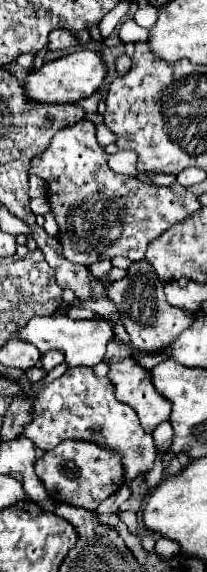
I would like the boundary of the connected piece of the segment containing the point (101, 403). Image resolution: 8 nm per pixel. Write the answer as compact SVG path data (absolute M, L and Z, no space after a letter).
M68 367L62 377L54 383L38 389L34 401L34 419L24 429L24 435L34 441L42 451L54 449L66 439L90 441L120 453L124 465L124 485L130 485L138 475L152 471L156 453L156 443L150 433L146 433L140 423L122 421L122 403L114 397L114 387L110 381L94 377L90 367Z

